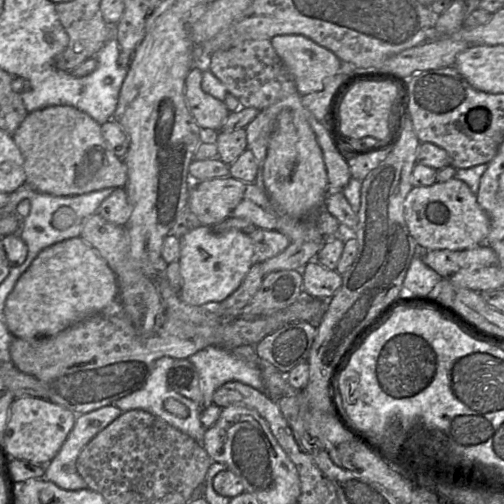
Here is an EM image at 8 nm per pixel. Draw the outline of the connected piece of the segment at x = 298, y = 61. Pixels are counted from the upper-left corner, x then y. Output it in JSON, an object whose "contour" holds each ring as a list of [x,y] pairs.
{"contour":[[[277,35],[270,43],[301,96],[322,90],[325,80],[344,64],[333,52],[303,35]]]}

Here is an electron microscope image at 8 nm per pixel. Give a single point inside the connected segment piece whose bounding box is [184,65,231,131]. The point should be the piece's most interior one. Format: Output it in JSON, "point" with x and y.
{"point":[209,113]}

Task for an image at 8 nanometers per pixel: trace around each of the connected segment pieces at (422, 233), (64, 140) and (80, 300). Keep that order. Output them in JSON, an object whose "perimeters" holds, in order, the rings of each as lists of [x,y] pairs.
{"perimeters":[[[[455,177],[431,186],[413,187],[404,201],[404,218],[420,249],[464,250],[483,245],[490,231],[490,220],[469,186]]],[[[49,106],[30,112],[12,138],[24,159],[26,185],[35,191],[67,197],[127,184],[127,167],[105,141],[101,125],[75,107]]],[[[75,237],[37,255],[6,300],[5,322],[15,337],[49,337],[101,312],[115,300],[118,300],[118,283],[114,272],[92,246]]]]}

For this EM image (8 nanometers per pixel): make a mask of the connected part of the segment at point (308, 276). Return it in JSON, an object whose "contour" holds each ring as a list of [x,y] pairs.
{"contour":[[[309,261],[302,270],[305,296],[329,300],[341,287],[342,275],[316,261]]]}

